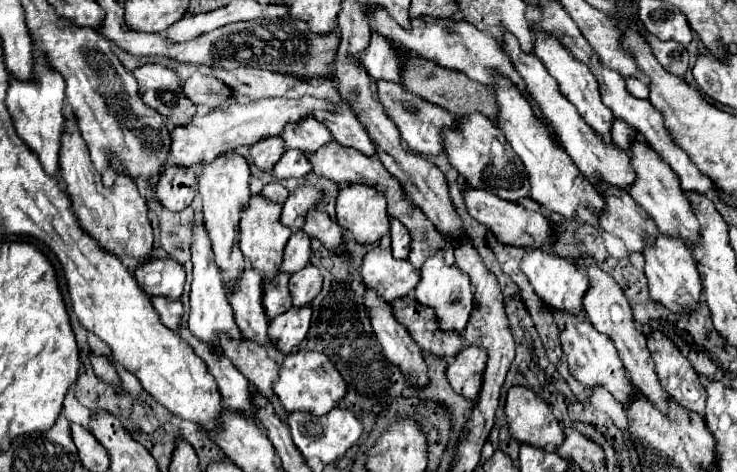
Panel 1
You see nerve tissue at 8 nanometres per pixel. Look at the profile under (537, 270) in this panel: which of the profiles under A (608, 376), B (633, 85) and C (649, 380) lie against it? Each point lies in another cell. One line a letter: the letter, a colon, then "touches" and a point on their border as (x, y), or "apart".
A: touches (569, 313)
B: apart
C: touches (587, 290)

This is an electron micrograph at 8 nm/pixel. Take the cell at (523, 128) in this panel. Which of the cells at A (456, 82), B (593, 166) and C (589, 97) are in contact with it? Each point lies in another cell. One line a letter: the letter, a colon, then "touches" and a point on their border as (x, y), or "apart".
A: touches (497, 104)
B: touches (577, 167)
C: apart

